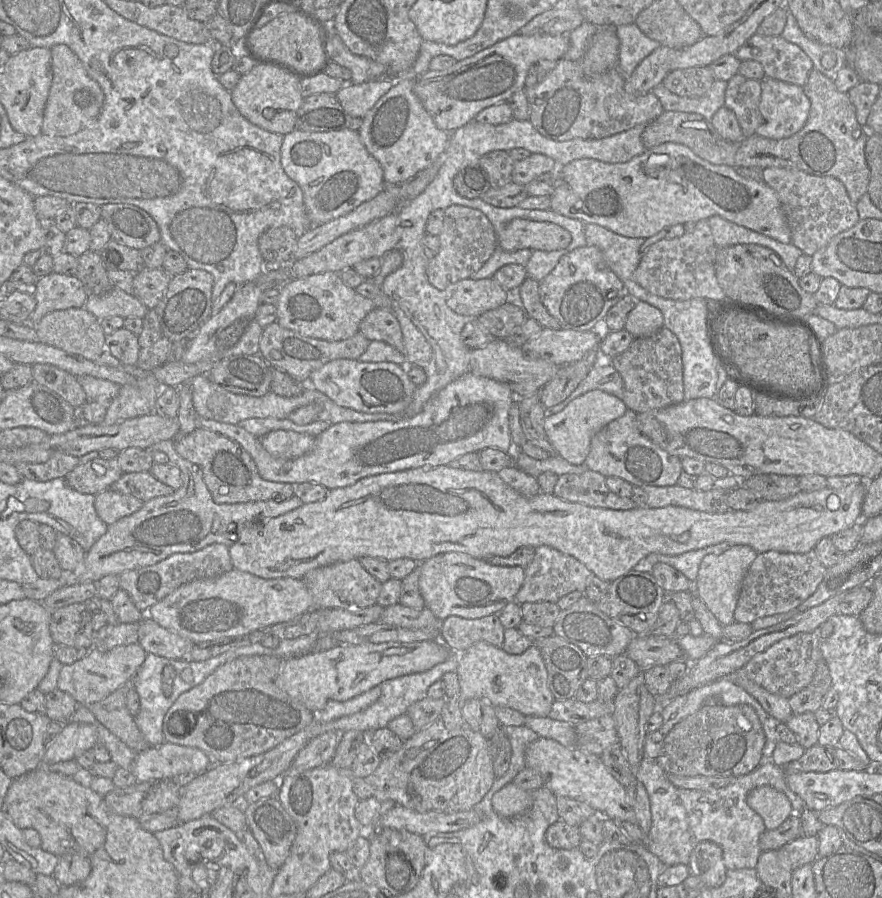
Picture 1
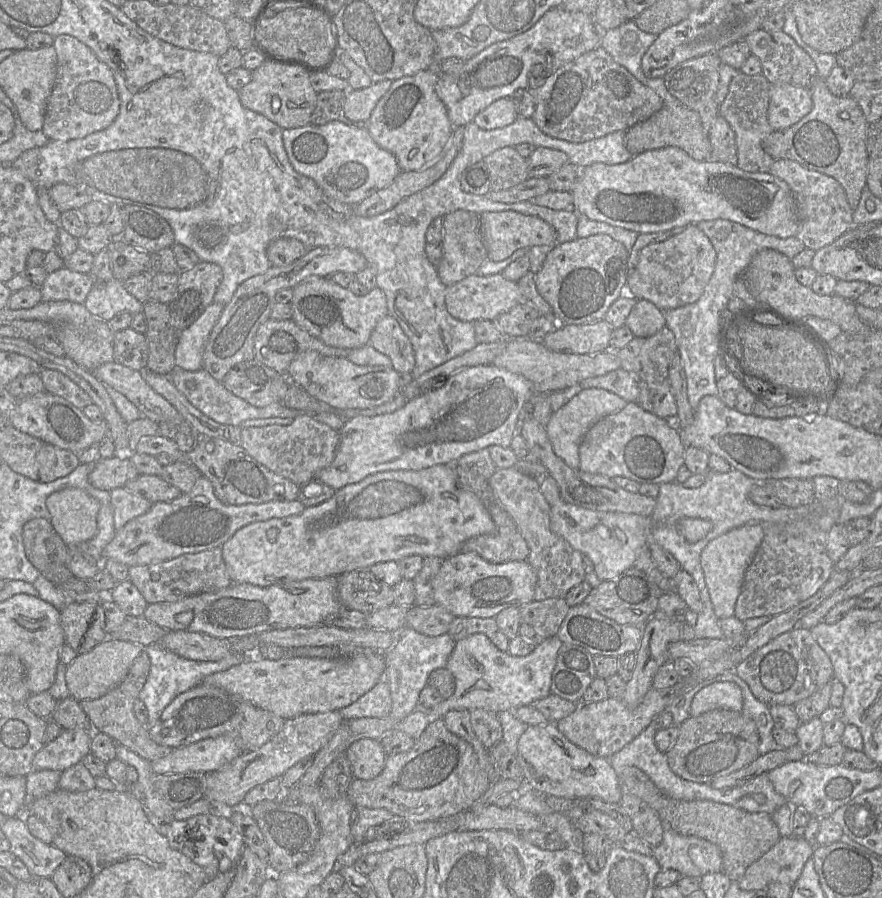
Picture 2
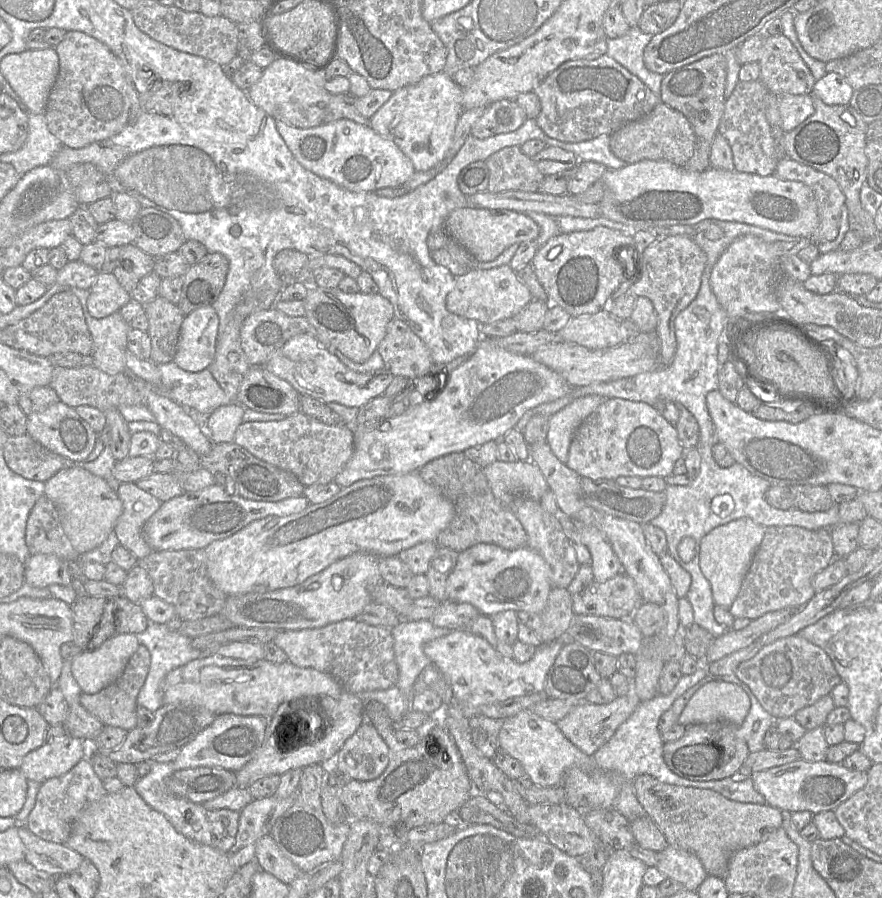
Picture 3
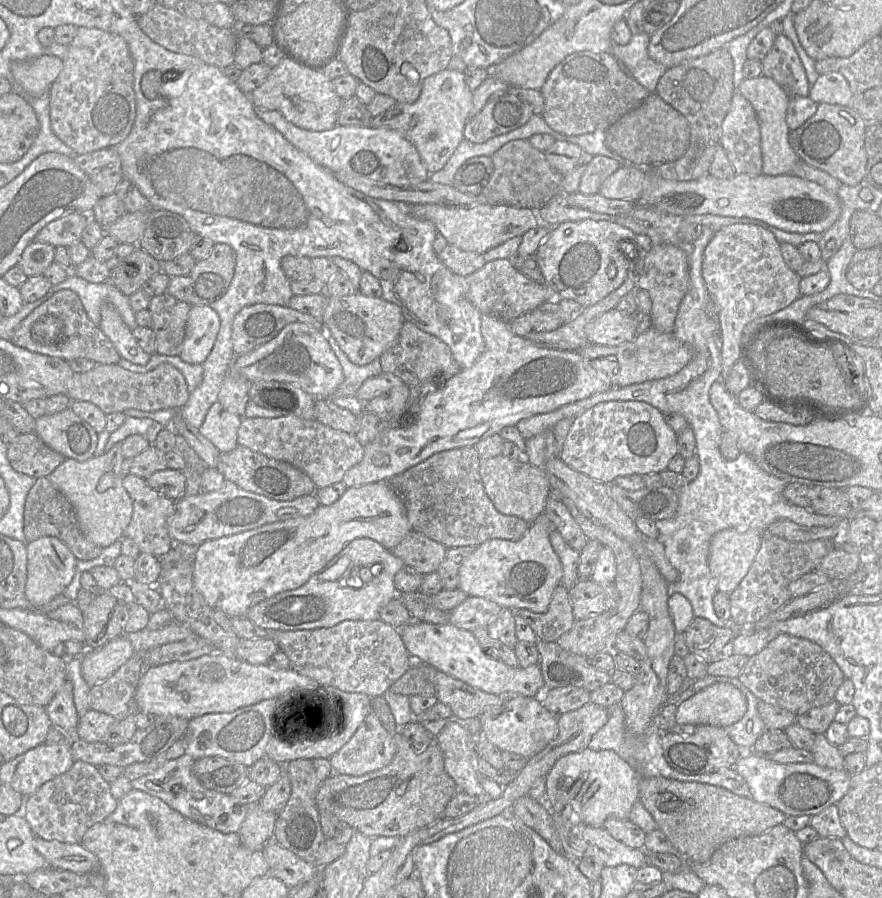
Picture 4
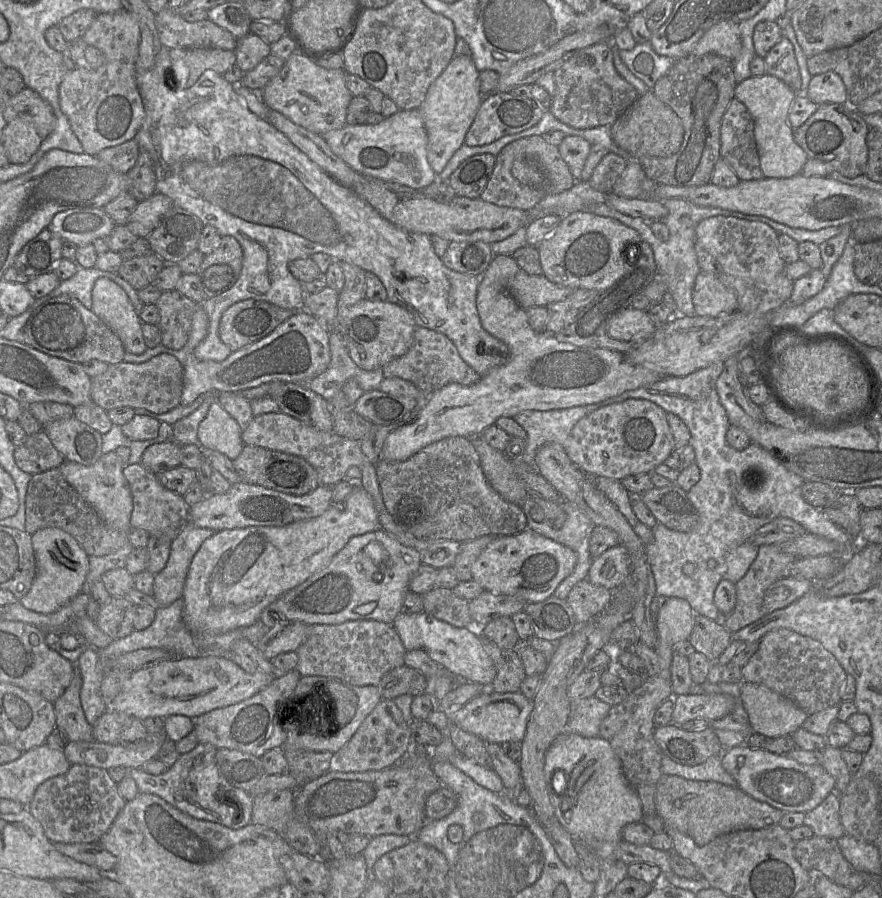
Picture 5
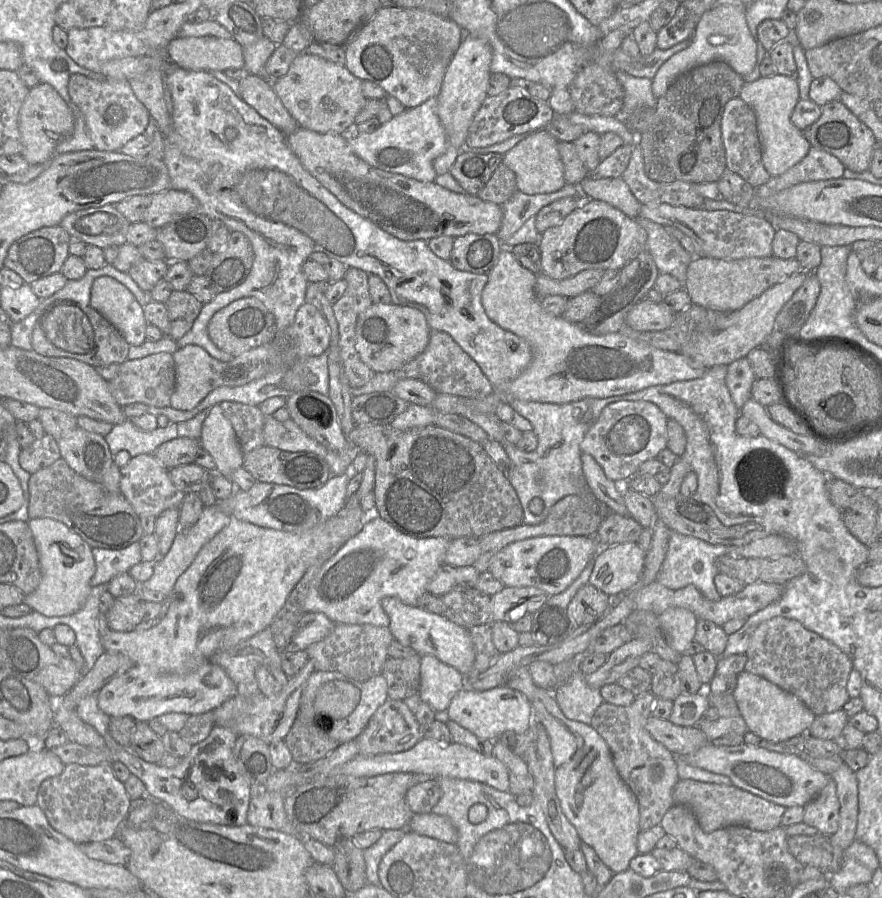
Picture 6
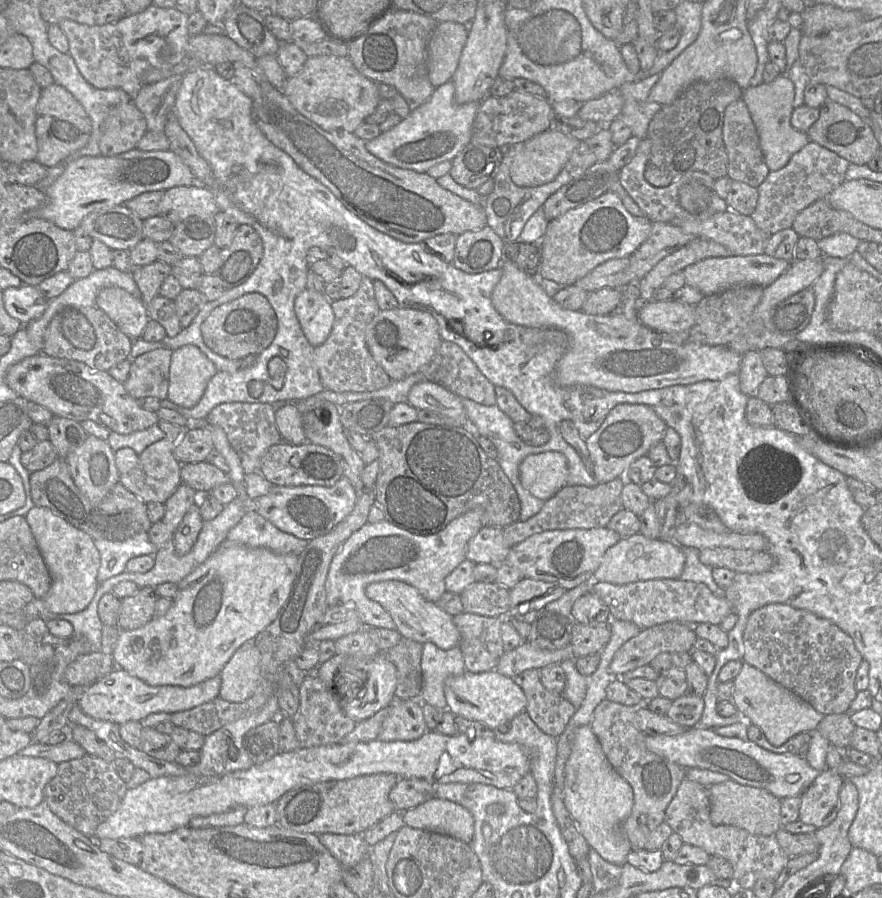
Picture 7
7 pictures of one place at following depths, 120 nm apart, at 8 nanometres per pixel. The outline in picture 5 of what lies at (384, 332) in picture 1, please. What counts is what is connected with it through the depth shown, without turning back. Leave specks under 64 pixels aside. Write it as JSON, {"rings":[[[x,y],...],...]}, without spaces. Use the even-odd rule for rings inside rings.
{"rings":[[[417,326],[414,330],[413,343],[402,356],[395,358],[382,367],[384,378],[398,377],[413,383],[427,397],[438,389],[457,383],[472,385],[481,379],[459,355],[454,343],[444,334]]]}

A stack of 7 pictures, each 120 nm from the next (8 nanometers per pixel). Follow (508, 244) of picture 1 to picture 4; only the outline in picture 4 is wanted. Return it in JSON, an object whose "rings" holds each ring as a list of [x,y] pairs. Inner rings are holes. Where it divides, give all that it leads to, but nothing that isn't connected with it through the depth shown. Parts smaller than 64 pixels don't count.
{"rings":[[[412,204],[410,214],[416,218],[433,222],[450,245],[477,253],[485,253],[507,240],[521,236],[540,224],[537,212],[528,208],[516,208],[508,205],[454,206],[442,204]]]}

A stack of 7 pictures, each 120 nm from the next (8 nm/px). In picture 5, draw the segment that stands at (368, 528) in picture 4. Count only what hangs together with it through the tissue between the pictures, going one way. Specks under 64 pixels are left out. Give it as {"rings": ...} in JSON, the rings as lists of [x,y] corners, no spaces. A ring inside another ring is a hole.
{"rings":[[[358,487],[343,503],[332,504],[316,518],[285,526],[250,526],[216,532],[203,542],[189,567],[183,592],[184,622],[192,632],[224,634],[250,627],[259,622],[262,611],[277,598],[324,569],[352,537],[379,529],[374,502],[364,488]]]}

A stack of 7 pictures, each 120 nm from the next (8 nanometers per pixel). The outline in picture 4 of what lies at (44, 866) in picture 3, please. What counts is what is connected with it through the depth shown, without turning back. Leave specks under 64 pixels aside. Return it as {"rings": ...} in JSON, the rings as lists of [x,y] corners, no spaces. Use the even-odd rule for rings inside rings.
{"rings":[[[35,836],[33,845],[36,851],[45,858],[50,868],[76,874],[99,870],[99,861],[96,855],[81,844],[62,843]]]}

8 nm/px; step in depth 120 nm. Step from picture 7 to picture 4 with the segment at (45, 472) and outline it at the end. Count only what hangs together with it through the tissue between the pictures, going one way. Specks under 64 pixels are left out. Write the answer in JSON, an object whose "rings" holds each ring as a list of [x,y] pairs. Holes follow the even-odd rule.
{"rings":[[[47,476],[37,478],[27,494],[24,509],[24,533],[28,543],[45,536],[60,539],[79,561],[95,559],[104,549],[85,538],[72,504]]]}

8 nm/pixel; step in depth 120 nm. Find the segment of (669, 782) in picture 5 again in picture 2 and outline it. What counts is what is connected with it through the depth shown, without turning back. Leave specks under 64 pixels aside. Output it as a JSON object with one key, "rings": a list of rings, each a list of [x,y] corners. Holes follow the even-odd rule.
{"rings":[[[628,766],[618,777],[623,793],[645,801],[677,833],[696,836],[717,845],[722,855],[722,870],[731,881],[739,881],[748,866],[763,856],[781,835],[772,816],[766,812],[750,813],[733,806],[710,800],[677,800],[661,792],[639,768]]]}

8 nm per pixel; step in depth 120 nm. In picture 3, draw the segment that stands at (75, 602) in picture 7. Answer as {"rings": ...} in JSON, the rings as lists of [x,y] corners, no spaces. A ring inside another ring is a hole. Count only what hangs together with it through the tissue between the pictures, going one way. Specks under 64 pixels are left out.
{"rings":[[[30,554],[25,562],[25,582],[41,588],[51,584],[72,587],[66,562],[51,554]]]}

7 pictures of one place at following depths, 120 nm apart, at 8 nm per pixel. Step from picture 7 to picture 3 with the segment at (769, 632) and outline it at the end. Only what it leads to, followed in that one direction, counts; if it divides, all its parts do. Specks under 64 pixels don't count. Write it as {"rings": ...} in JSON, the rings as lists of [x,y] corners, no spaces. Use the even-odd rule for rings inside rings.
{"rings":[[[799,635],[780,638],[763,646],[754,657],[741,663],[734,674],[750,688],[761,706],[775,719],[793,717],[798,710],[831,694],[832,689],[842,681],[827,653]]]}

